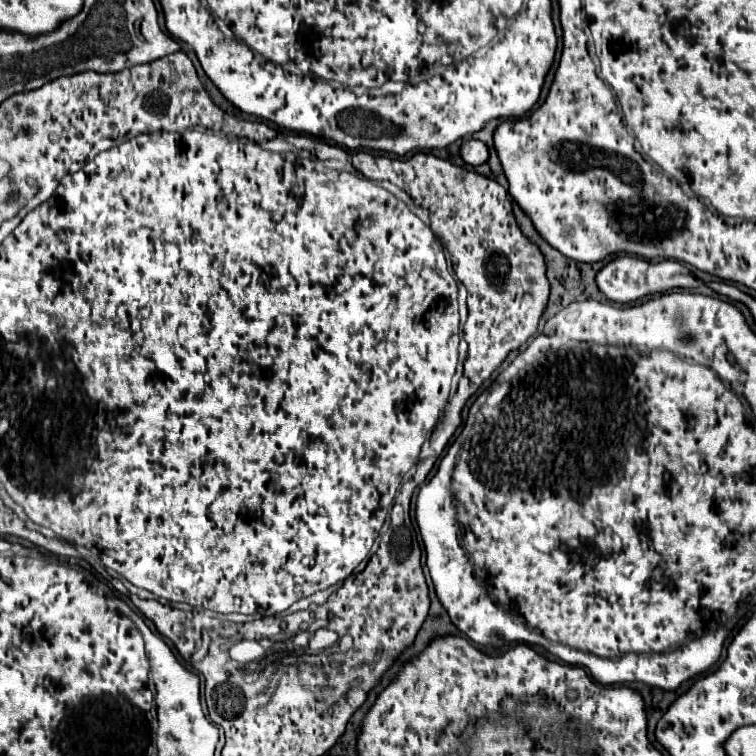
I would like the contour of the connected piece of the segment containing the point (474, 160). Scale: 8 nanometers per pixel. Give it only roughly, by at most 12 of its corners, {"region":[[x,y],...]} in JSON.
{"region":[[479,140],[461,144],[461,158],[479,166],[489,158],[487,146]]}

